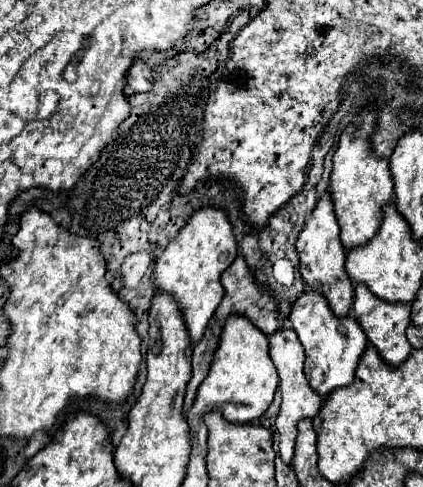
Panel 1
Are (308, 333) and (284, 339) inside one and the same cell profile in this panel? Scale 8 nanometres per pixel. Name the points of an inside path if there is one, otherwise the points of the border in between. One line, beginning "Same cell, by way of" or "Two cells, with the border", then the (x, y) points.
Two cells, with the border (287, 323), (295, 330), (303, 346), (305, 377), (311, 389), (316, 391), (323, 401)

